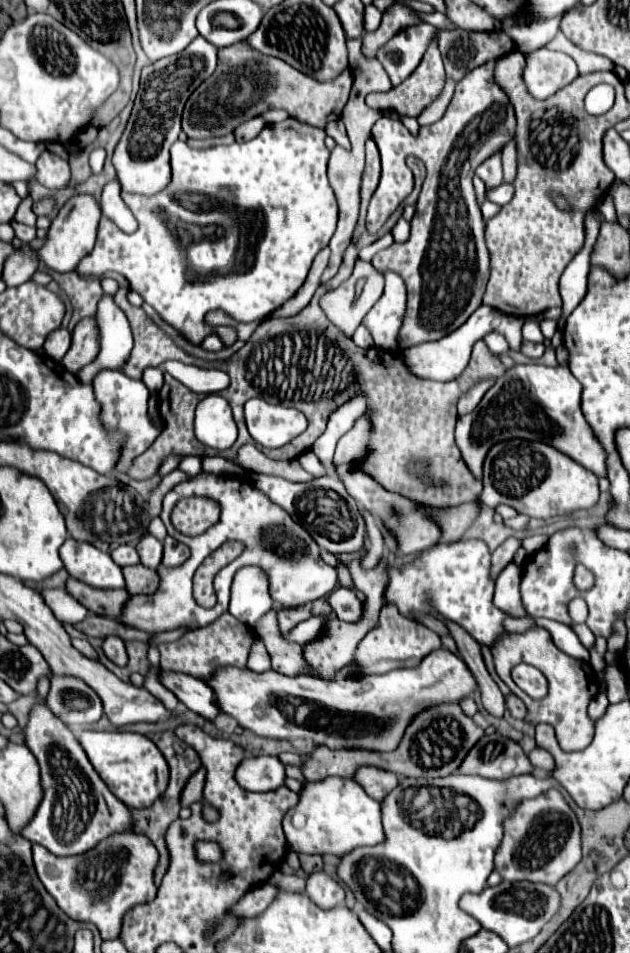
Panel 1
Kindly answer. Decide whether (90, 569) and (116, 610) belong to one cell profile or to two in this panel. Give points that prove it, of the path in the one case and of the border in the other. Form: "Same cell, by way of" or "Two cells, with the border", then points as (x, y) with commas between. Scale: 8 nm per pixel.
Two cells, with the border (70, 577), (80, 580), (82, 581), (82, 583), (86, 583), (86, 585), (89, 585), (90, 587), (95, 587), (96, 589), (126, 588)

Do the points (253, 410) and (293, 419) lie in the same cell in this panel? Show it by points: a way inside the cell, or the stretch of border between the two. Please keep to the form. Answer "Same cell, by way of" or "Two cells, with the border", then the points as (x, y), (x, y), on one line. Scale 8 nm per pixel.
Same cell, by way of (255, 406), (261, 403)

